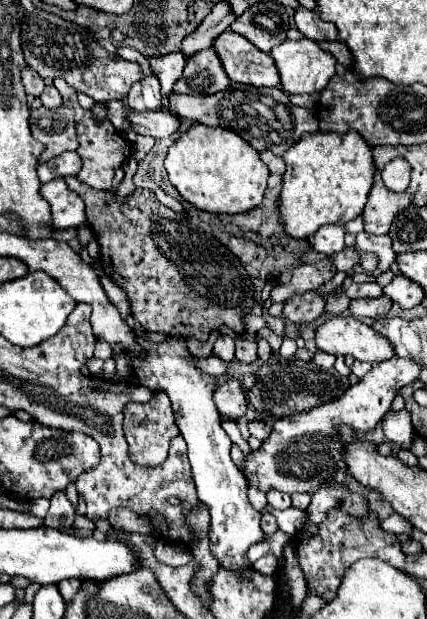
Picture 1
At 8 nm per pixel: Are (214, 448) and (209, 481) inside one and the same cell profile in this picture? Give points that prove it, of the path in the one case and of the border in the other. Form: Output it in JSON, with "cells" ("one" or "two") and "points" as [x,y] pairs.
{"cells":"one","points":[[214,465]]}

